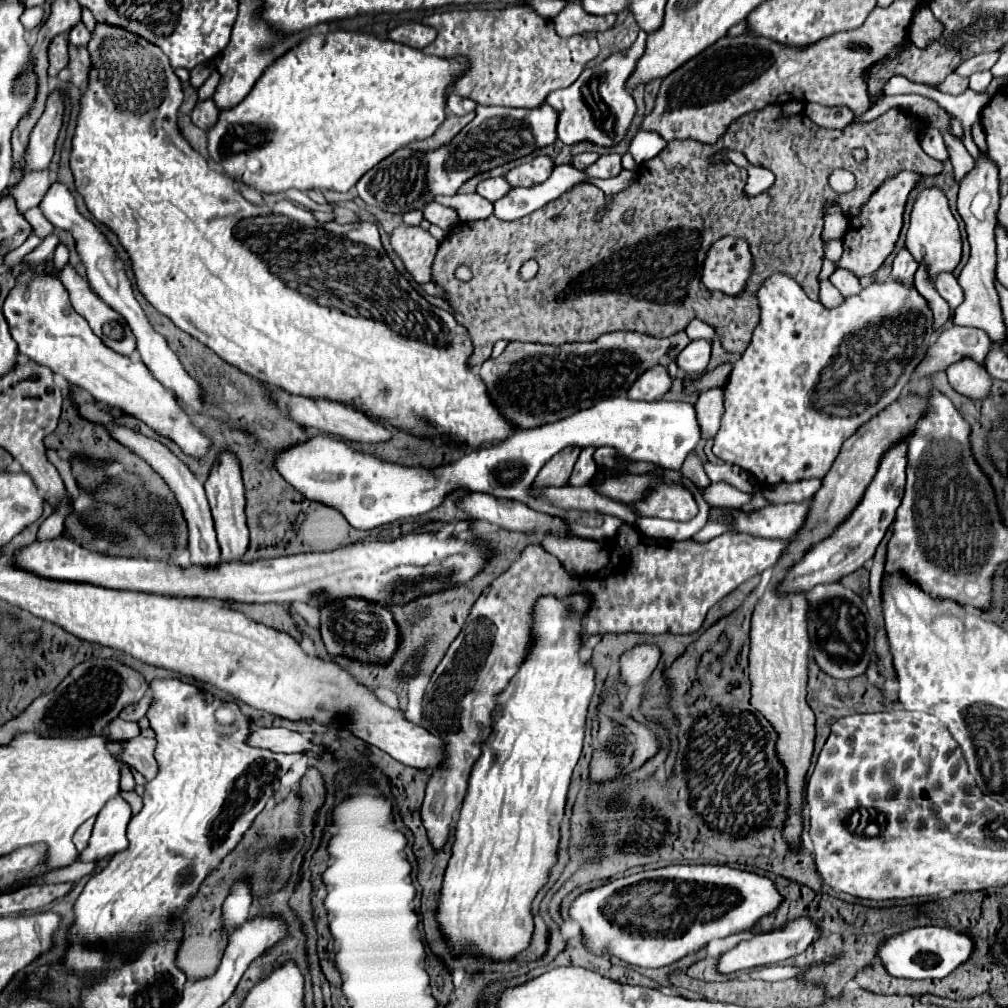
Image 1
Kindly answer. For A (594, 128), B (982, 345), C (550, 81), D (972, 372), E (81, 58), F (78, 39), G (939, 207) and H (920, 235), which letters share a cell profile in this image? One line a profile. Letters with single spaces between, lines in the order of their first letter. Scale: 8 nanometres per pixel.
A
B
C
D
E
F
G H

